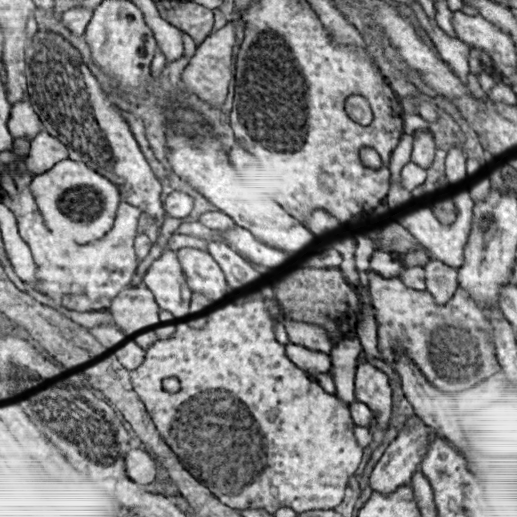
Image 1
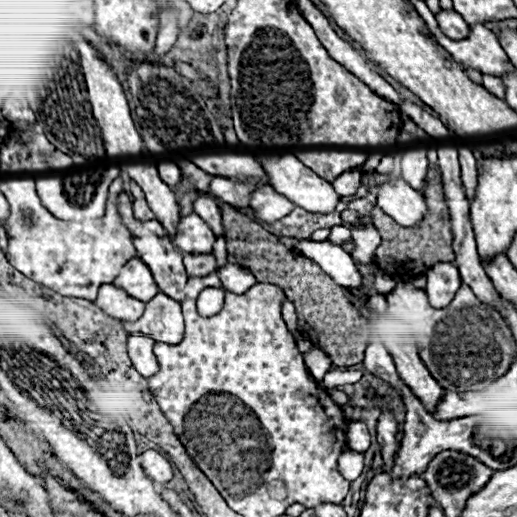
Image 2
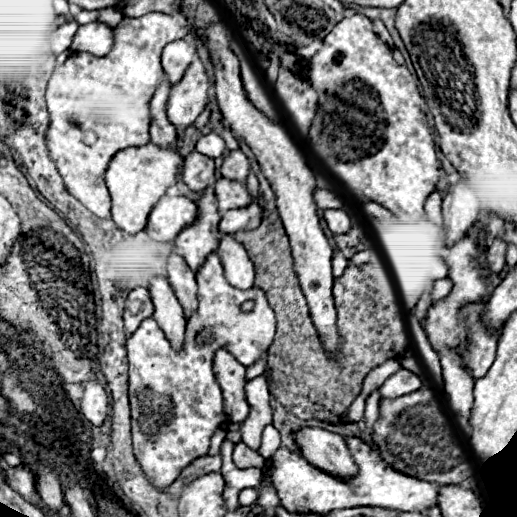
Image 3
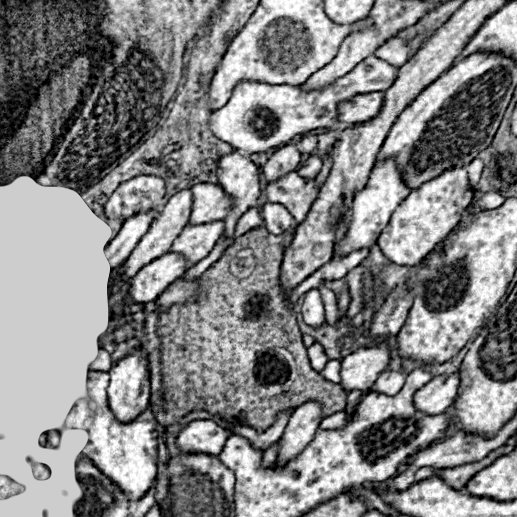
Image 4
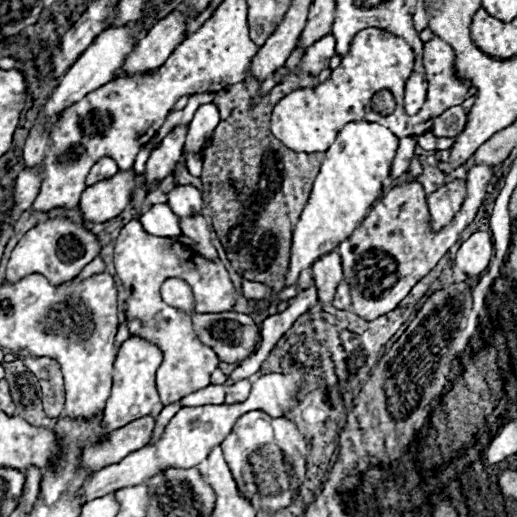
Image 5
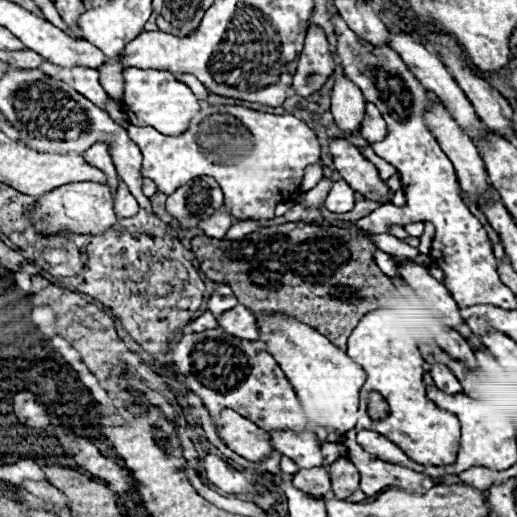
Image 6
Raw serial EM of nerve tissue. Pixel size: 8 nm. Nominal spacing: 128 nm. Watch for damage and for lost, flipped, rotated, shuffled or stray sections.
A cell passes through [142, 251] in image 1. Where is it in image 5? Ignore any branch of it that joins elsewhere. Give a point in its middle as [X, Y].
[234, 335]

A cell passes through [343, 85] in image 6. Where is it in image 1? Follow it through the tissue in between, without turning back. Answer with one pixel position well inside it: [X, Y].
[447, 243]

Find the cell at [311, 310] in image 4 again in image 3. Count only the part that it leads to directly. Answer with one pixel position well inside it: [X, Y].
[336, 221]

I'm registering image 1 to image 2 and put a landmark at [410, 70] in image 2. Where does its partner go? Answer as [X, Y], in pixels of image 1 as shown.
[412, 61]

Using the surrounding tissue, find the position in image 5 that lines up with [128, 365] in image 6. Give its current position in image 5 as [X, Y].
[394, 359]

